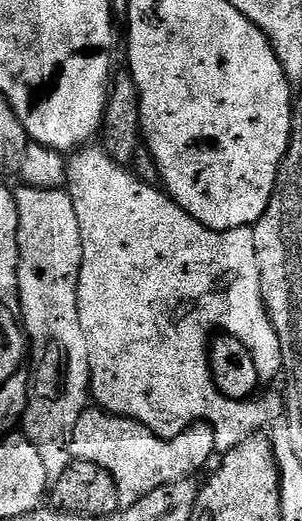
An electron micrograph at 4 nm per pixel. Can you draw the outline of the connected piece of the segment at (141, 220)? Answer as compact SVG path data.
M28 142L25 159L19 172L20 180L24 184L41 187L42 189L57 189L65 185L67 193L73 199L73 211L77 211L77 223L81 231L82 263L78 275L78 319L81 321L81 329L85 335L86 350L89 353L90 383L94 402L116 417L128 417L134 421L140 421L147 430L155 433L158 437L164 437L166 441L172 441L177 435L181 435L192 425L203 422L211 426L215 431L216 450L226 451L235 449L246 441L248 437L256 436L263 428L282 414L285 409L285 401L282 396L271 393L268 397L260 396L258 399L246 401L234 401L217 391L217 387L211 378L211 368L207 362L207 346L214 333L226 333L228 336L241 339L241 343L248 347L253 355L254 362L259 366L259 374L264 379L276 379L282 374L283 356L281 355L280 340L277 339L276 329L268 317L264 307L263 296L260 287L260 268L257 267L257 251L255 250L255 234L250 228L230 229L224 233L218 233L215 229L205 227L197 223L184 211L176 201L171 200L162 188L141 183L130 168L117 164L112 157L108 157L99 147L83 147L70 154L67 167L66 158L56 152L55 149L47 148L43 144Z

